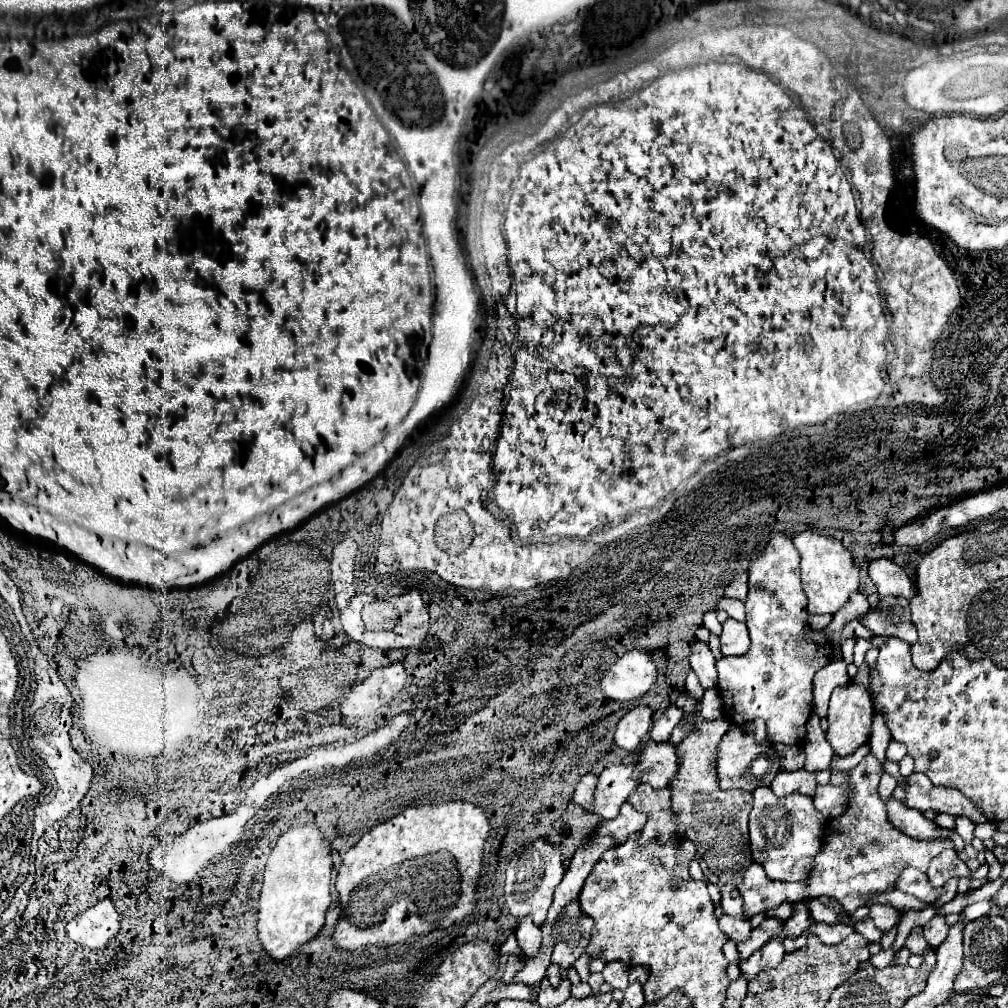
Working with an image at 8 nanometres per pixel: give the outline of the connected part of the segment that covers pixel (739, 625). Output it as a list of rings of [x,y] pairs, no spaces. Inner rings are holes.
[[[733,618],[723,622],[723,634],[721,634],[721,652],[723,656],[743,656],[749,652],[749,632],[743,622],[737,622]]]

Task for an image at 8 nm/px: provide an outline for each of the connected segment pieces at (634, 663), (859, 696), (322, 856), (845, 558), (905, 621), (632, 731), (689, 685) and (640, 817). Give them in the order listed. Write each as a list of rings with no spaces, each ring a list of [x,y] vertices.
[[[631,650],[603,674],[601,690],[609,700],[635,700],[657,682],[657,666],[647,650]]]
[[[849,680],[845,686],[837,686],[833,690],[831,702],[829,702],[829,730],[827,730],[827,740],[833,746],[837,756],[847,756],[855,752],[859,746],[863,746],[869,740],[871,734],[871,722],[873,722],[873,698],[867,686]]]
[[[315,824],[289,828],[271,850],[265,872],[263,872],[263,888],[261,888],[261,898],[259,898],[259,920],[257,920],[259,942],[271,960],[283,962],[285,958],[293,956],[295,952],[299,952],[303,944],[313,940],[323,928],[325,912],[331,904],[331,890],[329,890],[331,868],[333,868],[331,848],[327,846],[325,836],[319,832]]]
[[[803,532],[793,538],[795,548],[801,556],[801,582],[807,594],[807,614],[835,614],[843,604],[849,602],[851,592],[859,588],[859,568],[851,554],[841,546],[839,540],[821,536],[817,532]]]
[[[905,598],[881,600],[877,610],[871,610],[861,618],[861,624],[877,636],[895,636],[907,642],[909,646],[913,646],[917,640],[917,630],[911,622],[909,602]]]
[[[637,706],[627,712],[615,730],[615,744],[627,752],[639,752],[641,744],[651,728],[653,712],[647,706]]]
[[[689,672],[687,682],[685,682],[685,688],[687,688],[687,692],[689,692],[693,698],[697,698],[697,700],[703,698],[703,688],[701,688],[701,684],[699,684],[699,680],[697,680],[697,676],[695,676],[693,672]]]
[[[625,802],[619,816],[613,820],[603,820],[595,834],[611,834],[615,842],[625,842],[633,832],[639,832],[647,824],[647,814],[639,812],[633,804]]]

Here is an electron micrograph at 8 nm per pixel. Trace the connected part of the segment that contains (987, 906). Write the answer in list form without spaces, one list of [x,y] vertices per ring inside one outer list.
[[[991,900],[976,902],[964,908],[964,922],[968,923],[989,913],[993,905]]]

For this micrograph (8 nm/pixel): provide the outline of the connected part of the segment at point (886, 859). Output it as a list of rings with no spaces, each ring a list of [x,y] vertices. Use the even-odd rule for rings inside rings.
[[[867,754],[853,770],[833,770],[831,784],[843,786],[847,790],[847,808],[839,818],[833,818],[825,826],[825,836],[819,854],[813,858],[813,868],[807,882],[779,882],[769,880],[763,866],[753,862],[743,882],[737,886],[743,896],[743,908],[749,918],[761,914],[767,908],[775,908],[785,900],[803,902],[809,898],[831,896],[845,910],[853,912],[859,906],[865,906],[867,898],[875,892],[893,890],[893,884],[899,872],[907,866],[927,872],[929,862],[947,848],[953,848],[953,840],[935,838],[935,840],[915,840],[901,830],[897,830],[885,812],[885,802],[879,796],[879,778],[883,774],[881,764],[873,754]]]

